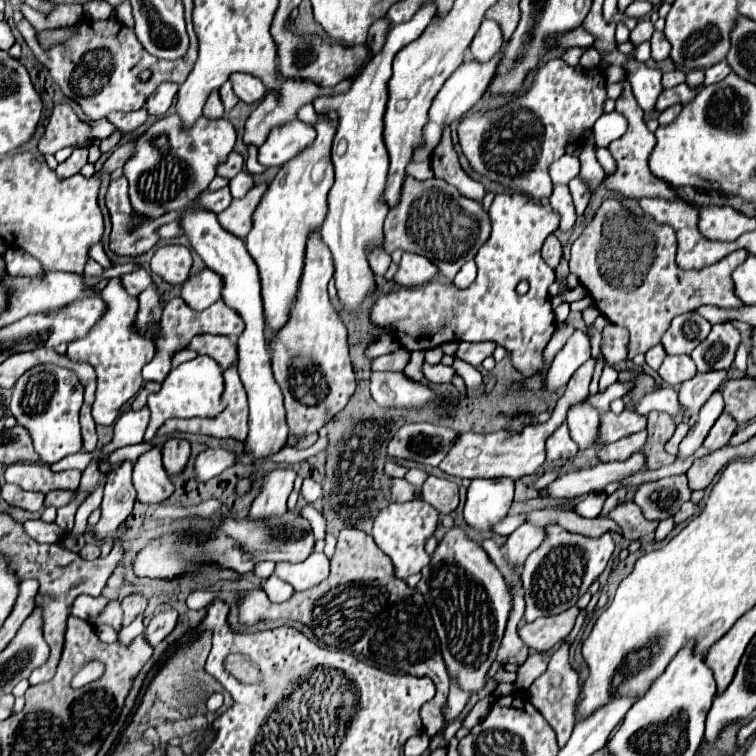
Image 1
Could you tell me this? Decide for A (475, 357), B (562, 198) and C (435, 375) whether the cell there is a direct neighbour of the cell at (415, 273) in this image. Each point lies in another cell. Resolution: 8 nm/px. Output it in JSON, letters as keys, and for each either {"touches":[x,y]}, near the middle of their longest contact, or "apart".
{"A":"apart","B":"apart","C":"apart"}

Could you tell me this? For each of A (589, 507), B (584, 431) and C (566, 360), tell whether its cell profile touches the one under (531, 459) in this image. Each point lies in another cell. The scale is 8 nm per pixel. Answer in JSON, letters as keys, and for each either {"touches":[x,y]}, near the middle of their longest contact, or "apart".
{"A":"apart","B":{"touches":[573,406]},"C":{"touches":[576,370]}}

